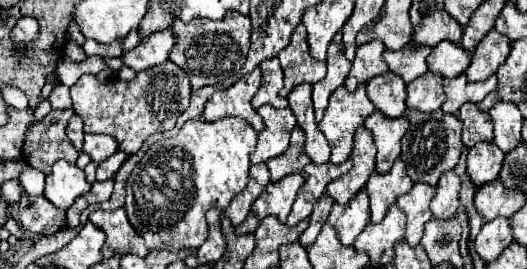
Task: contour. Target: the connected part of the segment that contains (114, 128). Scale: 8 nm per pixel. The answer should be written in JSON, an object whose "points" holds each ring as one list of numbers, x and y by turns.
{"points":[[171,60,139,72,131,82,123,82,119,78,99,82,95,76,81,76,71,88,73,110,83,118,83,130,91,134,115,136,119,148,129,154,137,152,151,134,171,130,177,122,177,116,189,106,189,94,191,86,187,74]]}

